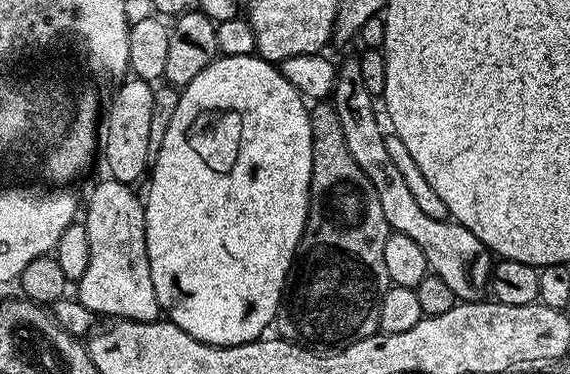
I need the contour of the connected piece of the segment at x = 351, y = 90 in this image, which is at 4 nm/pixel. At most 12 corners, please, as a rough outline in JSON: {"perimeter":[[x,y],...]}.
{"perimeter":[[359,59],[330,100],[391,231],[416,241],[457,301],[481,301],[490,251],[421,211],[388,153]]}

